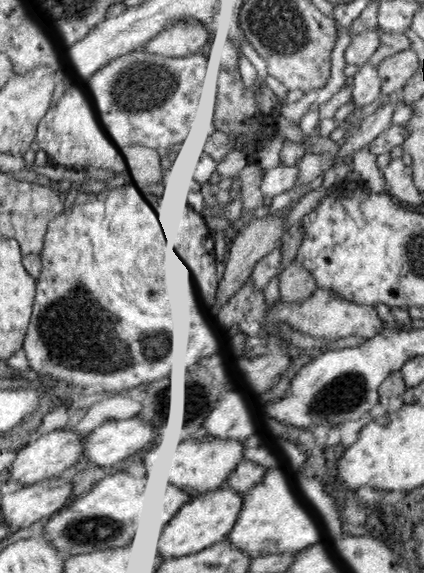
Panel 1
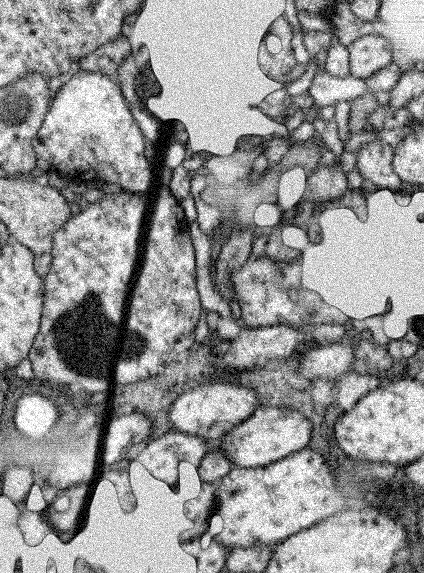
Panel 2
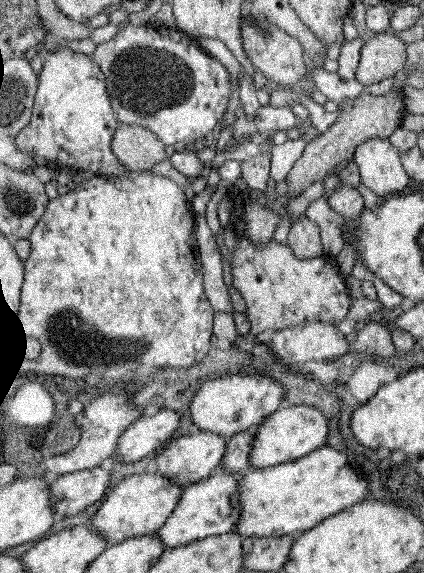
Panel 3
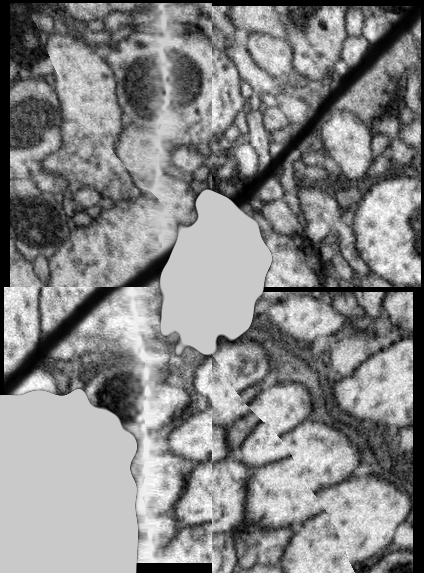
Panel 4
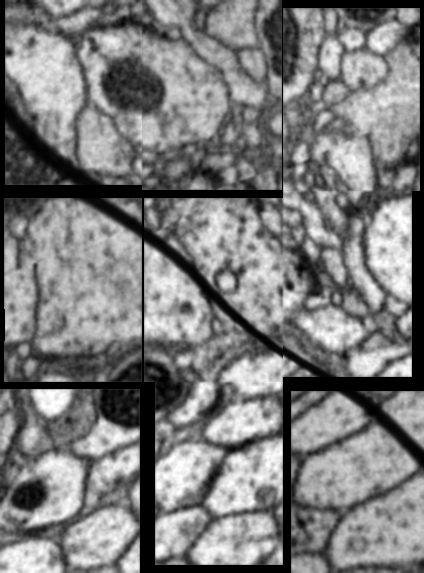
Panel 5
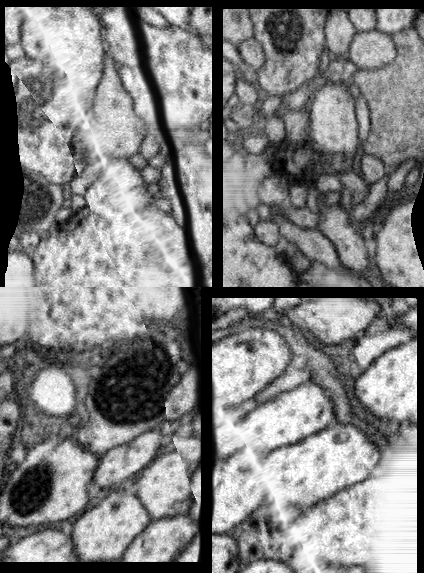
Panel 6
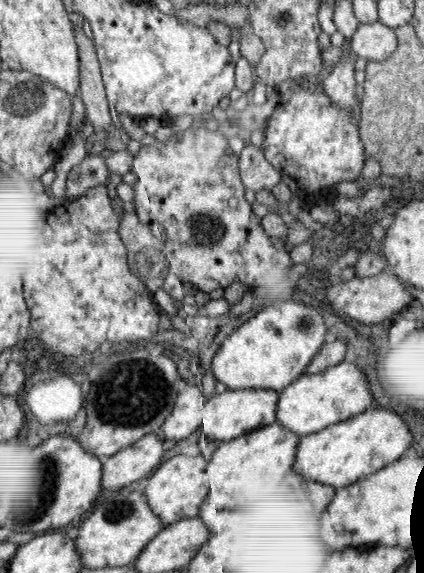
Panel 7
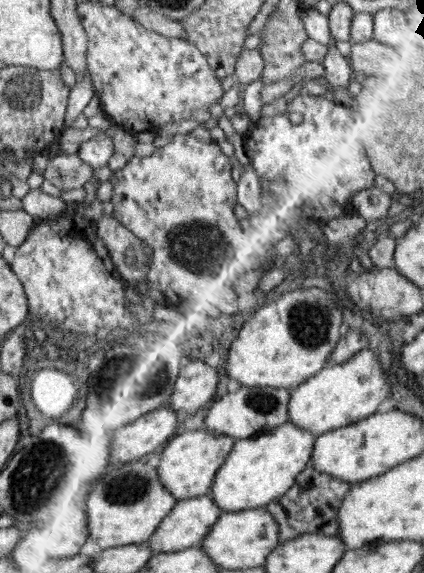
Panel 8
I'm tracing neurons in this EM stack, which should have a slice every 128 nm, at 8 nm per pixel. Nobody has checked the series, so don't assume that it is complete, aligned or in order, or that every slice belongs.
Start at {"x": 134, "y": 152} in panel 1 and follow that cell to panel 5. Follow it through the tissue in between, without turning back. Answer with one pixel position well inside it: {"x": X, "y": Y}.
{"x": 101, "y": 151}

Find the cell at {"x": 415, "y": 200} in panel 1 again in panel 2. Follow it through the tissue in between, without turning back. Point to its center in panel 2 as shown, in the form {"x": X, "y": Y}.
{"x": 374, "y": 161}

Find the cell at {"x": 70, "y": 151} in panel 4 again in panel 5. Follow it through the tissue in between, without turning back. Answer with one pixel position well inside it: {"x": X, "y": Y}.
{"x": 44, "y": 64}

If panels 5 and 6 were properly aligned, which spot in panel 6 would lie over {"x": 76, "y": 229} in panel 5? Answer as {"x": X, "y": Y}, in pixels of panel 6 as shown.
{"x": 91, "y": 252}

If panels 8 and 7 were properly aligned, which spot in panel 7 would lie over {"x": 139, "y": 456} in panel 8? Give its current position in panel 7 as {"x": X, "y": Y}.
{"x": 137, "y": 473}

